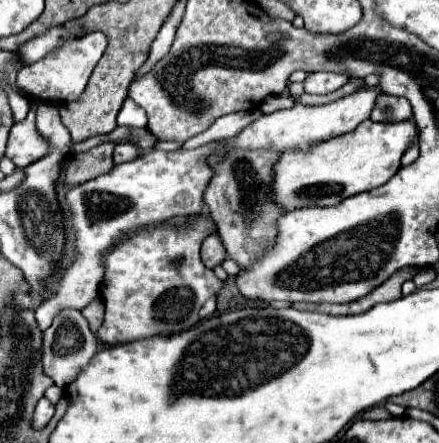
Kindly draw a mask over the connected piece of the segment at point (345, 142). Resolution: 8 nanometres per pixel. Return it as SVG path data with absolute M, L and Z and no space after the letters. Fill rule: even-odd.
M365 120L353 132L317 142L309 150L287 150L273 164L271 200L291 212L309 206L333 206L353 194L377 188L399 170L401 154L415 138L415 122L379 124Z

